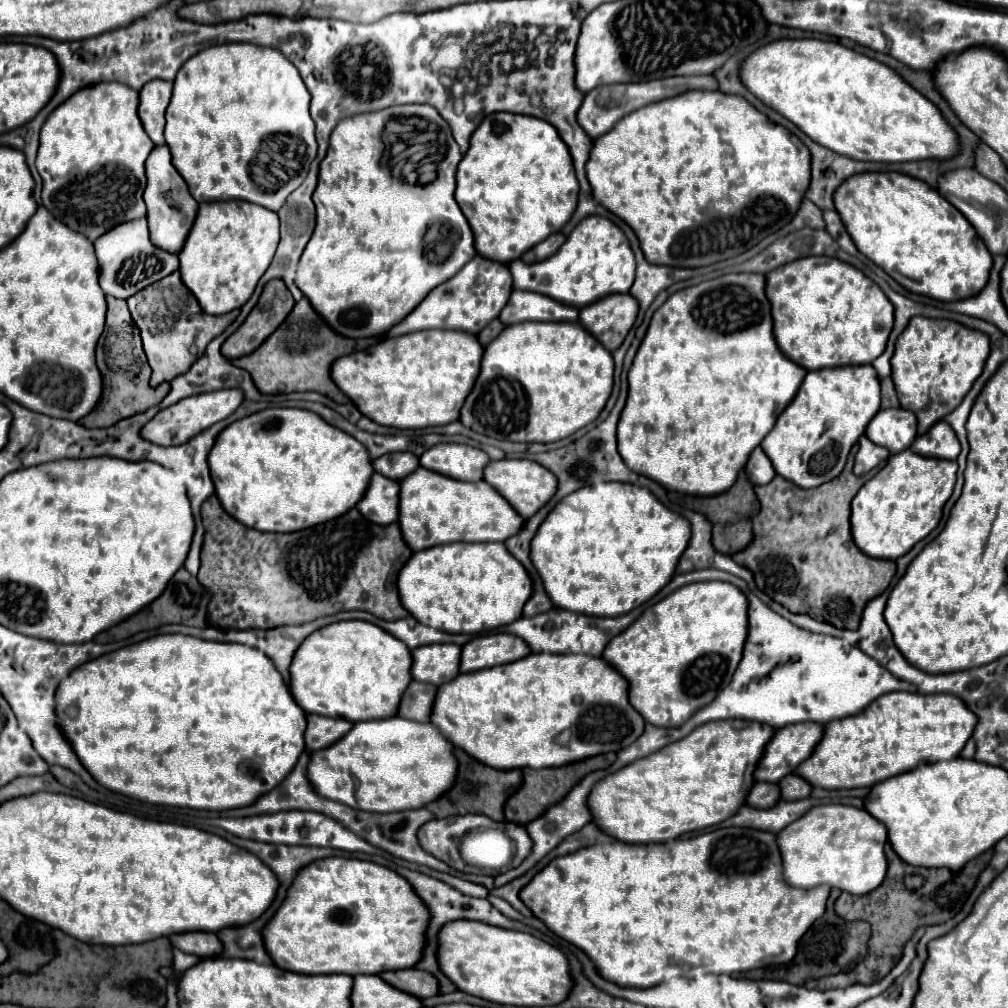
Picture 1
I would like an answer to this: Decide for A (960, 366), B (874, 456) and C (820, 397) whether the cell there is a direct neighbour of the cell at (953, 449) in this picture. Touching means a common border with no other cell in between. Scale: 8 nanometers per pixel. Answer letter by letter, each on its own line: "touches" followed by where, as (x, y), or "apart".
A: touches (931, 427)
B: apart
C: apart

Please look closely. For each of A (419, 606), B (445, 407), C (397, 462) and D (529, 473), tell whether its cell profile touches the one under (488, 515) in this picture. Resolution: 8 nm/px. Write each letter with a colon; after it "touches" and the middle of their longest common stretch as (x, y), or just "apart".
A: touches (458, 542)
B: apart
C: touches (410, 474)
D: touches (504, 498)

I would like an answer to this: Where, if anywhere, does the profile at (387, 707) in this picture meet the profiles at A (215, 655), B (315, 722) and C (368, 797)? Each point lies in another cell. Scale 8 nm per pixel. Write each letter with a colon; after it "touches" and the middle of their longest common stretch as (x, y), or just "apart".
A: touches (295, 700)
B: touches (331, 716)
C: touches (375, 719)

